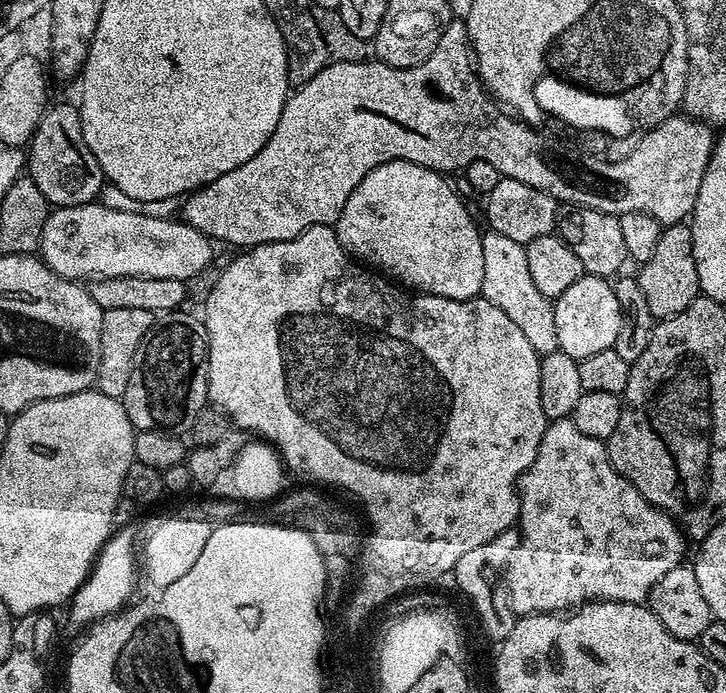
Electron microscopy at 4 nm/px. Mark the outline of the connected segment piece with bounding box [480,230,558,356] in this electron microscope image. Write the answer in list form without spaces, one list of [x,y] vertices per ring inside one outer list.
[[[491,230],[481,235],[482,242],[482,286],[480,287],[483,299],[489,300],[518,330],[530,341],[530,346],[543,356],[546,353],[557,351],[558,330],[554,327],[553,301],[538,294],[538,286],[534,286],[530,278],[530,266],[526,263],[525,245],[513,242],[506,238],[506,234],[498,234]]]

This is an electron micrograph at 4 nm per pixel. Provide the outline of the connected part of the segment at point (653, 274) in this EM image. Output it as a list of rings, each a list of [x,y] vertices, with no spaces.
[[[684,222],[667,225],[660,233],[658,246],[654,246],[654,254],[639,265],[638,271],[640,289],[646,297],[646,306],[650,306],[653,321],[659,322],[674,318],[674,314],[682,314],[682,310],[686,310],[701,295],[691,227]]]

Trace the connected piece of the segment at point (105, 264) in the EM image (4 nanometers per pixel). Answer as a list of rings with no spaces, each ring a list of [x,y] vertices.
[[[100,203],[56,208],[48,215],[39,251],[44,263],[64,279],[80,282],[140,276],[187,281],[213,263],[211,239],[182,220],[174,222]]]

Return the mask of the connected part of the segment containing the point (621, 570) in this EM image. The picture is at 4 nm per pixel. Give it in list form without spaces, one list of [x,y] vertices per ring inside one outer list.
[[[572,419],[554,420],[542,434],[542,442],[536,451],[536,460],[520,475],[518,481],[520,493],[520,515],[518,517],[518,531],[520,541],[510,554],[510,562],[503,573],[502,580],[508,583],[508,604],[520,616],[535,616],[537,614],[560,614],[565,610],[575,609],[577,606],[594,600],[617,600],[627,604],[639,604],[647,601],[652,587],[670,570],[674,570],[681,563],[684,556],[684,544],[686,540],[678,531],[678,525],[663,508],[655,508],[642,494],[638,494],[628,479],[618,474],[608,457],[608,446],[605,441],[598,438],[590,438],[590,434],[582,434],[578,426],[574,426]]]

